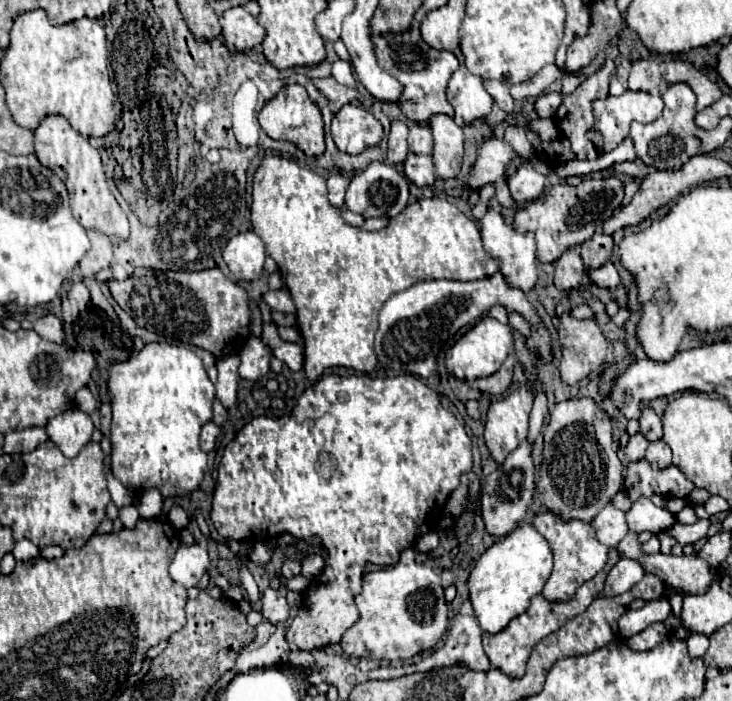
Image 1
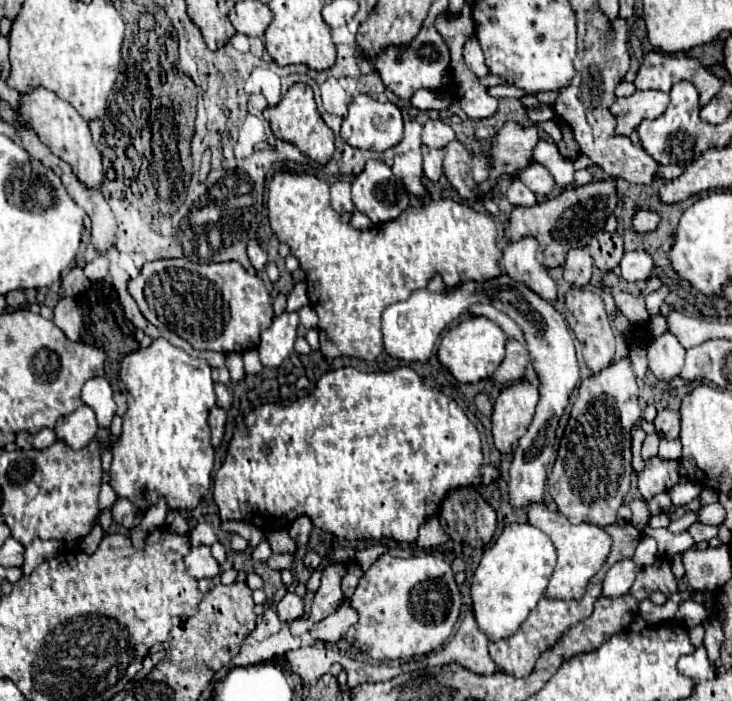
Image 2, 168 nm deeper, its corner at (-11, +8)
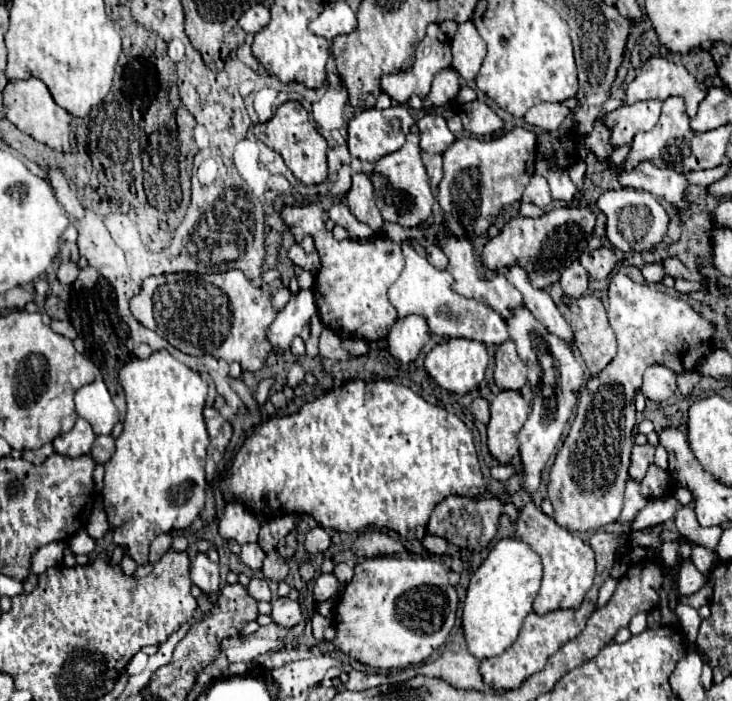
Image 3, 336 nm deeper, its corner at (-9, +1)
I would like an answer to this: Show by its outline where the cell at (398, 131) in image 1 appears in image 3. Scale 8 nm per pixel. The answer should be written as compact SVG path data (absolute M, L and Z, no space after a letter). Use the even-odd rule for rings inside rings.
M413 129L407 135L405 145L399 151L381 157L375 163L373 173L371 173L371 181L373 181L373 187L375 187L375 193L377 193L377 207L381 209L381 215L385 217L385 221L397 223L405 229L425 223L431 217L431 207L435 203L435 197L429 189L429 179L427 179L425 165L421 161L419 143L419 133Z

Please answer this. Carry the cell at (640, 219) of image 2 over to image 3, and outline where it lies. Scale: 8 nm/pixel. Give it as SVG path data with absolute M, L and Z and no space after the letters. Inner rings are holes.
M621 187L617 191L605 191L597 199L597 207L607 215L605 235L611 245L623 253L643 253L657 247L667 235L670 217L662 205L647 191Z

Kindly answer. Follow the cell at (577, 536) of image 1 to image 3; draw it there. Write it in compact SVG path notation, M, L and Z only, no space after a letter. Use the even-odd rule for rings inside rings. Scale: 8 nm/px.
M527 503L517 519L515 537L525 541L543 563L543 579L541 589L535 597L533 611L537 615L545 615L557 609L579 609L585 593L593 585L595 577L595 555L593 549L577 535L571 535L565 527L557 525L551 517L547 517L539 507Z

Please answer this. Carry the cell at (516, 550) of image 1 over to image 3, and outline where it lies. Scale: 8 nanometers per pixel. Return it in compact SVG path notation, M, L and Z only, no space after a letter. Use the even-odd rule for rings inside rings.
M501 539L481 567L473 573L463 607L463 633L473 657L489 659L501 655L519 635L523 619L533 611L533 599L541 585L543 565L539 555L519 539Z

